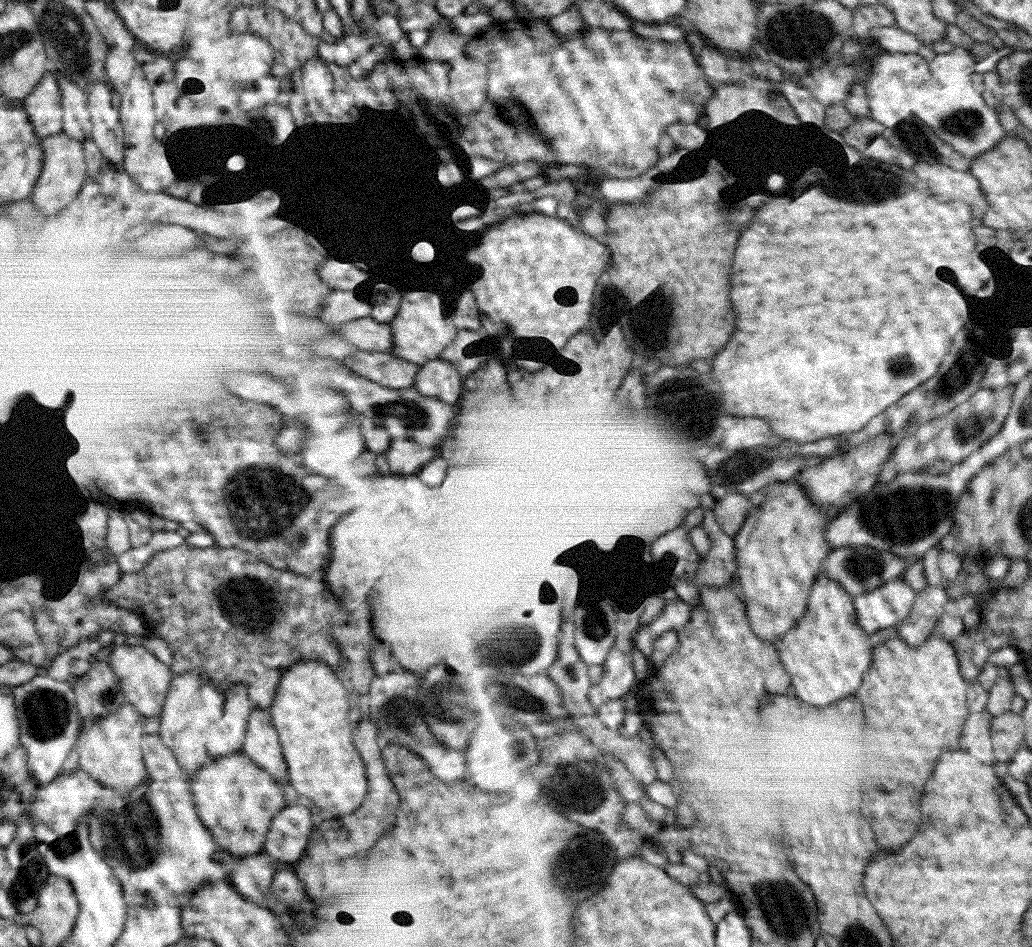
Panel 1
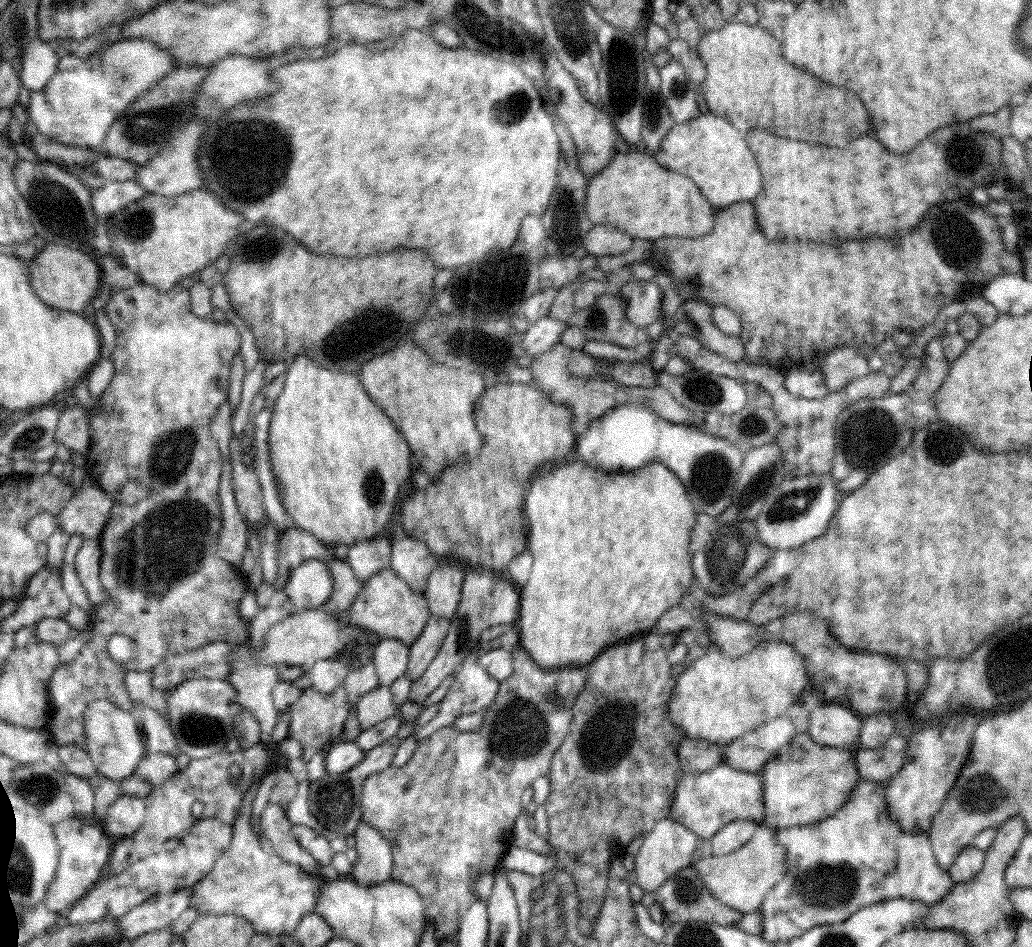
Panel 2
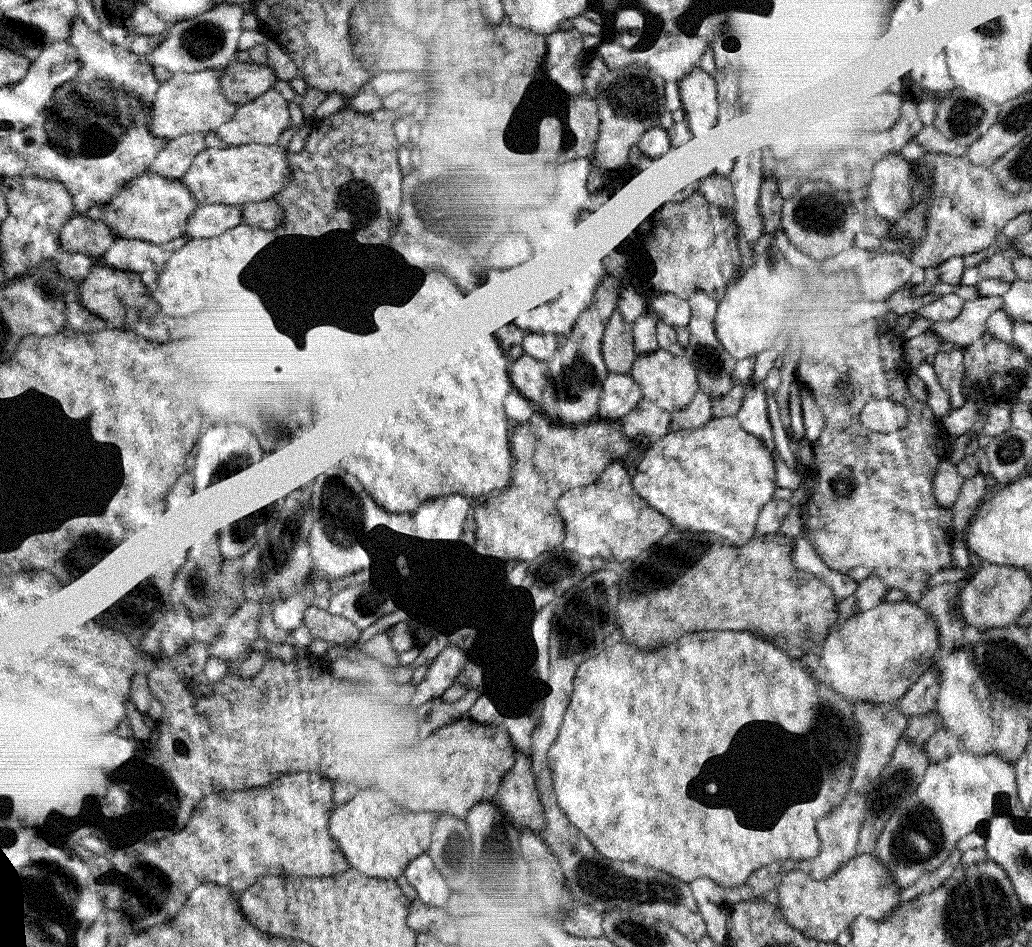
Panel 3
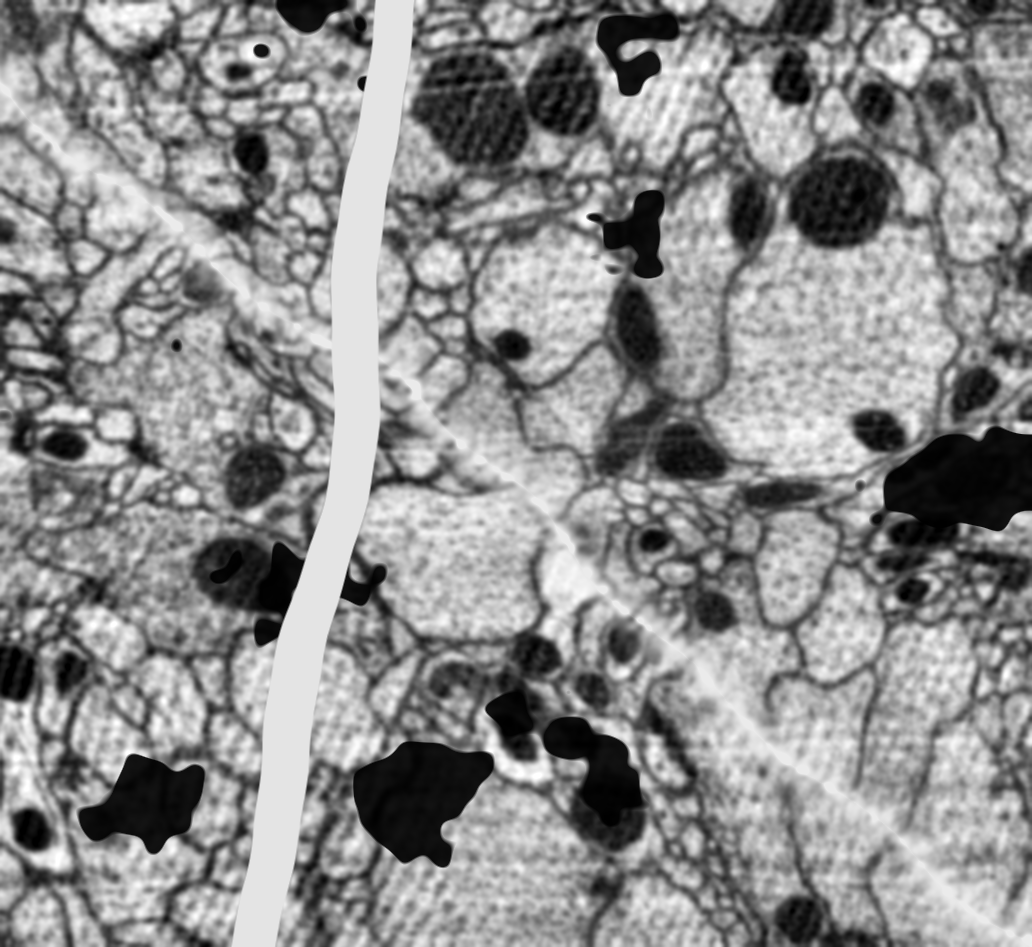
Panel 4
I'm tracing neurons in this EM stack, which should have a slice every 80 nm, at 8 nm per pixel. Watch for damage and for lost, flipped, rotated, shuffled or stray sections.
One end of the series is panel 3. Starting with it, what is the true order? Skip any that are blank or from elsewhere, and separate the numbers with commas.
3, 1, 2, 4

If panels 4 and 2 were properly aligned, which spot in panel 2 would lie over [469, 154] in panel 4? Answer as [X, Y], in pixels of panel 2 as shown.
[205, 552]

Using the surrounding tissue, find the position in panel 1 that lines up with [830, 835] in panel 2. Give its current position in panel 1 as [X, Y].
[184, 836]

